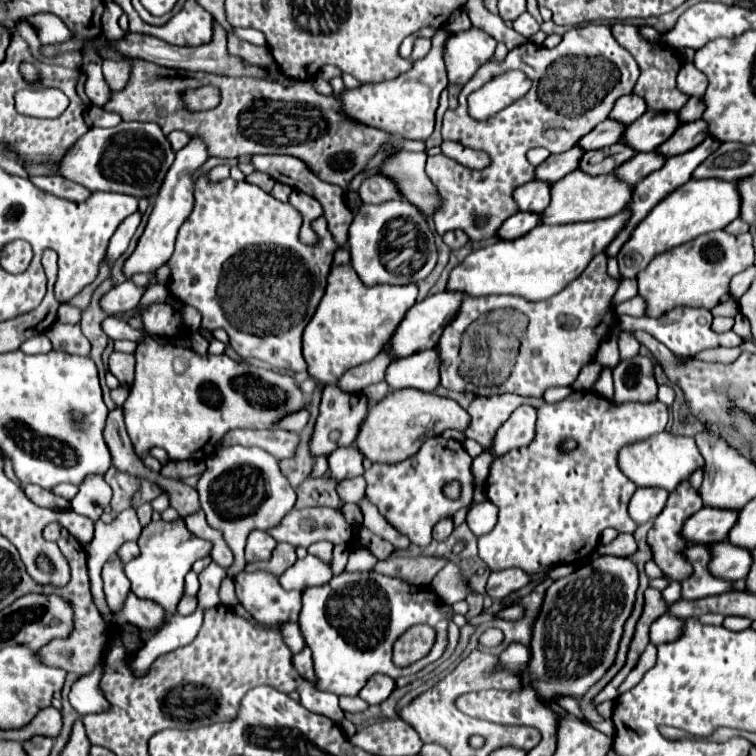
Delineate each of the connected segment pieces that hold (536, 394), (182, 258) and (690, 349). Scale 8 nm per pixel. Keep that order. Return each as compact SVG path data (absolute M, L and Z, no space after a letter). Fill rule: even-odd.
M596 254L592 258L592 262L588 264L588 268L584 270L584 274L580 274L580 278L576 278L576 282L568 284L562 292L554 294L552 298L544 300L544 302L524 302L524 298L512 298L512 296L500 296L500 298L464 298L462 306L458 308L454 320L444 328L438 344L434 346L438 358L440 358L440 386L448 388L448 390L454 390L454 392L472 392L474 396L494 396L494 394L520 394L524 398L540 398L548 388L552 386L570 386L580 368L590 362L594 356L596 356L596 350L600 346L600 342L604 340L604 336L612 330L612 326L616 324L616 318L612 314L612 308L610 308L610 298L612 294L616 292L618 288L618 280L612 278L608 272L606 272L606 254ZM498 308L512 308L516 312L522 312L526 318L528 318L528 338L522 338L520 340L520 346L518 346L518 352L516 352L516 358L514 358L514 364L512 368L502 368L502 370L490 370L490 364L498 364L504 366L504 360L502 358L496 358L492 362L490 354L486 356L478 356L476 360L468 360L468 366L466 366L466 360L464 356L460 354L460 346L462 346L462 336L464 332L470 328L470 324L474 324L478 318L498 310Z
M202 174L194 182L192 214L180 226L174 254L168 260L170 280L166 286L170 296L180 304L194 306L202 314L204 328L224 328L230 336L230 346L242 358L258 358L278 370L304 372L306 362L302 358L302 332L314 316L320 298L324 296L326 276L338 244L328 232L322 216L312 220L312 230L318 236L314 244L300 242L300 226L300 214L292 206L276 200L272 194L266 194L260 186L236 182L232 178L212 182L208 174Z
M682 306L664 312L660 318L632 318L632 316L618 316L620 330L644 330L650 336L654 336L658 342L662 342L666 348L670 348L676 356L696 356L698 352L714 346L738 346L738 336L734 332L714 332L712 330L712 312L706 308L692 308Z

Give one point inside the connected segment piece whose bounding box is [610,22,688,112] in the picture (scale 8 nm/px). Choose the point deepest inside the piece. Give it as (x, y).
(659, 64)

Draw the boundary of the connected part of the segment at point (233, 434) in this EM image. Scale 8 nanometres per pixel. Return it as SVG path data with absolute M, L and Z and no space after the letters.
M240 428L240 430L230 430L222 438L222 446L232 446L232 444L258 446L270 452L274 458L284 460L294 454L298 446L298 434L280 430L280 428L272 428L272 430L242 430Z

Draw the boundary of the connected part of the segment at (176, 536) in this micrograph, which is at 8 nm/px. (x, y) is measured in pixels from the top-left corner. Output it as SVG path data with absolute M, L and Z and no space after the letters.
M178 516L172 522L150 522L142 534L140 534L140 556L132 562L124 564L124 572L131 583L131 590L140 598L150 598L154 602L160 602L160 606L166 612L176 612L176 604L182 598L184 592L184 576L192 570L192 564L204 556L210 556L212 542L202 540L194 536L186 524L184 518Z

